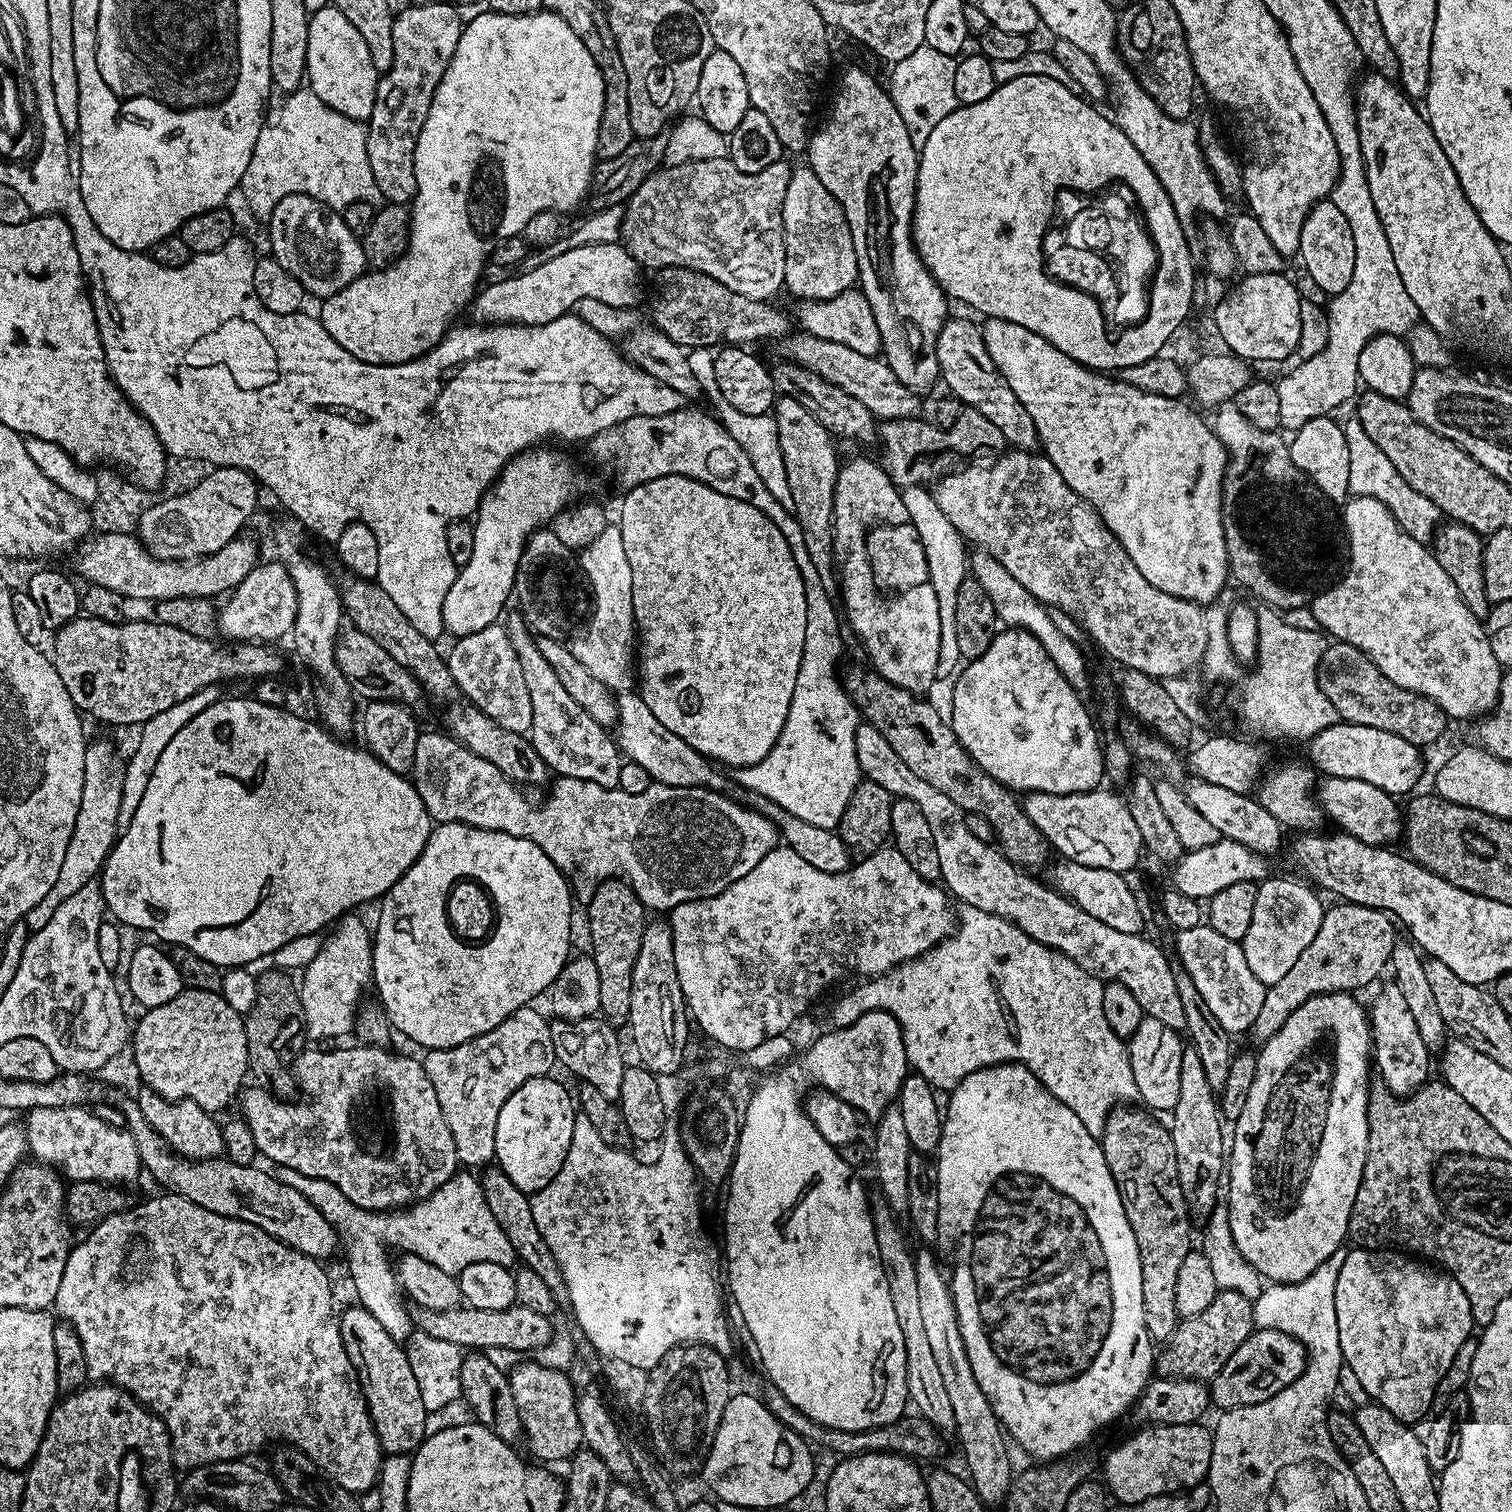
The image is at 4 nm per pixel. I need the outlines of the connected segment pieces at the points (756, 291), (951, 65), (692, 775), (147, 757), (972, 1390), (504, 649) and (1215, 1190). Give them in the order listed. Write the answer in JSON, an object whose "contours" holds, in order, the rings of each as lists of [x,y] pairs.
{"contours":[[[[706,158],[705,160],[695,160],[685,164],[670,164],[661,166],[656,171],[649,174],[644,182],[626,201],[624,210],[624,221],[620,227],[622,244],[628,252],[641,266],[649,266],[652,270],[664,267],[686,267],[702,274],[709,275],[710,278],[717,279],[723,286],[728,286],[730,290],[738,291],[748,298],[771,301],[776,291],[784,288],[784,275],[786,274],[786,242],[784,241],[784,227],[782,226],[782,202],[786,202],[786,186],[790,186],[793,165],[787,164],[787,159],[782,158],[774,162],[774,166],[766,166],[766,170],[758,170],[758,174],[746,174],[740,172],[738,166],[734,166],[727,158]]],[[[923,44],[902,58],[902,62],[891,65],[892,77],[886,80],[888,95],[892,97],[894,106],[898,106],[898,114],[910,134],[910,142],[919,150],[926,146],[926,138],[930,138],[934,126],[946,118],[958,106],[954,92],[954,72],[957,57],[942,54],[934,50],[934,46]]],[[[635,691],[619,693],[620,719],[614,729],[614,739],[623,755],[631,763],[642,766],[653,782],[679,788],[711,788],[724,792],[724,776],[719,767],[703,756],[694,746],[682,742],[678,734],[666,730],[658,718],[654,718],[650,706]]],[[[216,686],[198,690],[198,694],[190,694],[190,698],[182,698],[182,702],[162,710],[162,714],[154,714],[154,718],[139,725],[140,741],[137,742],[132,757],[126,760],[122,768],[124,781],[122,782],[122,806],[118,806],[117,833],[124,832],[130,826],[130,822],[134,818],[134,810],[138,810],[138,806],[142,802],[142,794],[146,794],[146,782],[150,782],[150,774],[154,774],[154,766],[158,766],[158,758],[162,758],[162,750],[166,750],[170,738],[174,738],[174,734],[178,734],[178,730],[182,730],[182,726],[186,726],[186,722],[190,722],[190,718],[202,714],[202,710],[206,710],[206,706],[214,706],[214,702],[222,699],[220,690]]],[[[920,1246],[914,1252],[914,1271],[918,1281],[918,1299],[920,1317],[930,1341],[930,1347],[934,1358],[938,1361],[938,1367],[942,1374],[942,1383],[946,1385],[946,1391],[950,1398],[950,1407],[954,1410],[954,1436],[960,1439],[960,1448],[964,1451],[964,1464],[968,1467],[967,1479],[972,1489],[983,1500],[985,1505],[1003,1505],[1012,1486],[1014,1471],[1012,1472],[1012,1460],[1008,1457],[1008,1444],[1006,1433],[1000,1427],[1000,1420],[994,1414],[986,1394],[982,1394],[982,1386],[978,1386],[978,1378],[974,1378],[974,1370],[970,1366],[970,1360],[966,1354],[966,1348],[962,1342],[958,1316],[954,1306],[954,1298],[950,1287],[949,1277],[940,1269],[928,1246]]],[[[497,622],[475,634],[461,636],[453,644],[446,656],[448,669],[464,696],[504,730],[527,735],[532,729],[533,706],[507,629]]],[[[1192,1046],[1182,1054],[1182,1074],[1178,1077],[1178,1102],[1170,1113],[1170,1131],[1174,1154],[1178,1158],[1178,1182],[1193,1213],[1208,1214],[1222,1196],[1222,1177],[1226,1172],[1226,1132],[1222,1123],[1217,1095],[1206,1080],[1202,1061]]]]}

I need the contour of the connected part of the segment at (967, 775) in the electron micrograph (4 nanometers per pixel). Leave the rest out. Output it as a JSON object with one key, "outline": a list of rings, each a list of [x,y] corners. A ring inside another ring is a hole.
{"outline":[[[852,668],[848,673],[845,671],[842,683],[850,690],[861,717],[874,725],[882,738],[890,742],[890,746],[894,746],[894,754],[898,754],[898,758],[902,758],[902,762],[906,762],[906,766],[910,766],[910,771],[918,774],[922,782],[930,782],[930,786],[942,790],[942,794],[951,798],[963,812],[982,814],[982,818],[994,826],[995,843],[1011,864],[1025,870],[1037,870],[1044,863],[1047,865],[1050,845],[1024,812],[1024,805],[1017,793],[990,778],[986,770],[976,765],[962,742],[958,742],[945,713],[943,716],[930,701],[924,700],[928,698],[923,695],[900,688],[897,684],[889,684],[875,670],[865,668]]]}

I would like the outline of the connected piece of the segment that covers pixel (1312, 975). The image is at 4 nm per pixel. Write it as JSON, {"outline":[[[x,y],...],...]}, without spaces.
{"outline":[[[1336,902],[1333,908],[1329,907],[1322,918],[1322,926],[1318,926],[1318,934],[1310,941],[1310,946],[1302,950],[1298,962],[1290,966],[1288,973],[1278,982],[1267,985],[1262,998],[1262,1010],[1258,1010],[1258,1018],[1254,1018],[1250,1029],[1250,1036],[1257,1040],[1257,1045],[1262,1046],[1282,1026],[1282,1022],[1292,1013],[1299,1004],[1318,996],[1321,992],[1346,992],[1355,993],[1355,988],[1364,988],[1371,980],[1380,976],[1380,971],[1389,967],[1392,951],[1398,939],[1397,925],[1393,917],[1386,912],[1380,912],[1377,908],[1367,908],[1347,902]]]}

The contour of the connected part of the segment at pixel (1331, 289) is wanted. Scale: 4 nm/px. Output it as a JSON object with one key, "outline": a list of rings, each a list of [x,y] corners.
{"outline":[[[1335,199],[1319,200],[1308,211],[1308,217],[1302,226],[1300,235],[1298,260],[1304,263],[1301,264],[1303,271],[1308,272],[1310,278],[1314,278],[1314,282],[1318,282],[1318,286],[1322,286],[1322,290],[1328,293],[1329,297],[1337,296],[1342,290],[1346,290],[1346,286],[1350,286],[1350,282],[1354,278],[1354,238],[1350,230],[1350,222],[1346,222],[1346,214],[1342,214],[1342,210],[1338,210]]]}

